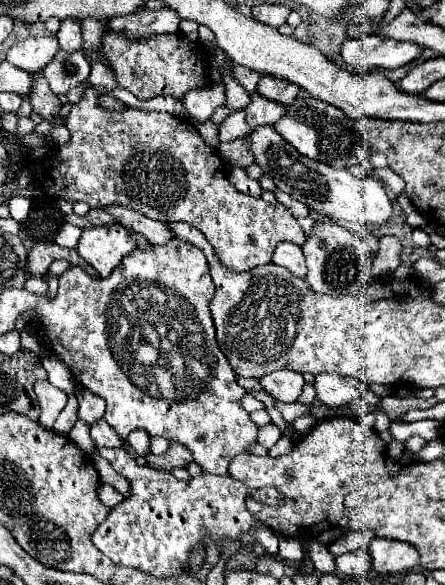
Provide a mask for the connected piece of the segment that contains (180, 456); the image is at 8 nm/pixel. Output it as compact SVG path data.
M171 446L163 456L155 456L155 454L147 456L147 466L153 466L163 472L171 472L173 468L185 466L189 462L193 462L193 458L187 456L187 450L183 450L183 446Z

